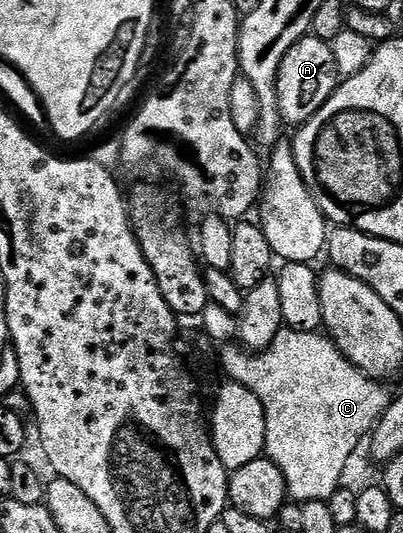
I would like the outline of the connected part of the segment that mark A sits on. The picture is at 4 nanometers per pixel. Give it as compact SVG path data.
M310 33L299 40L283 57L277 78L277 96L281 102L281 118L286 124L304 125L311 121L323 105L337 92L339 76L332 46Z

